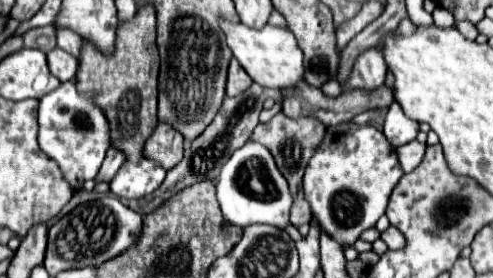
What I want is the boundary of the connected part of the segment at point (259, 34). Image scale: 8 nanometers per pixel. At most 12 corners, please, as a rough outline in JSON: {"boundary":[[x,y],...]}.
{"boundary":[[220,21],[254,83],[288,89],[304,57],[288,29]]}

